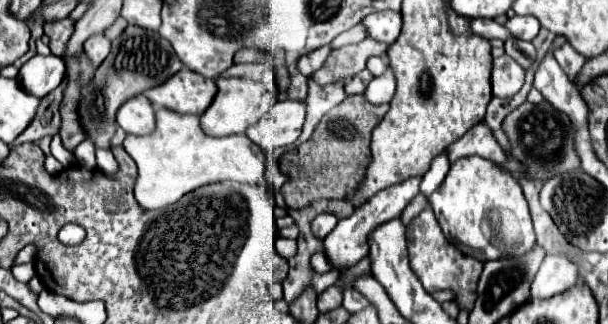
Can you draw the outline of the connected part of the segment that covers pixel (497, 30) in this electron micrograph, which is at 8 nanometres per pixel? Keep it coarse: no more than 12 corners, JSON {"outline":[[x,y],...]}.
{"outline":[[473,19],[473,31],[485,39],[513,39],[493,19]]}

